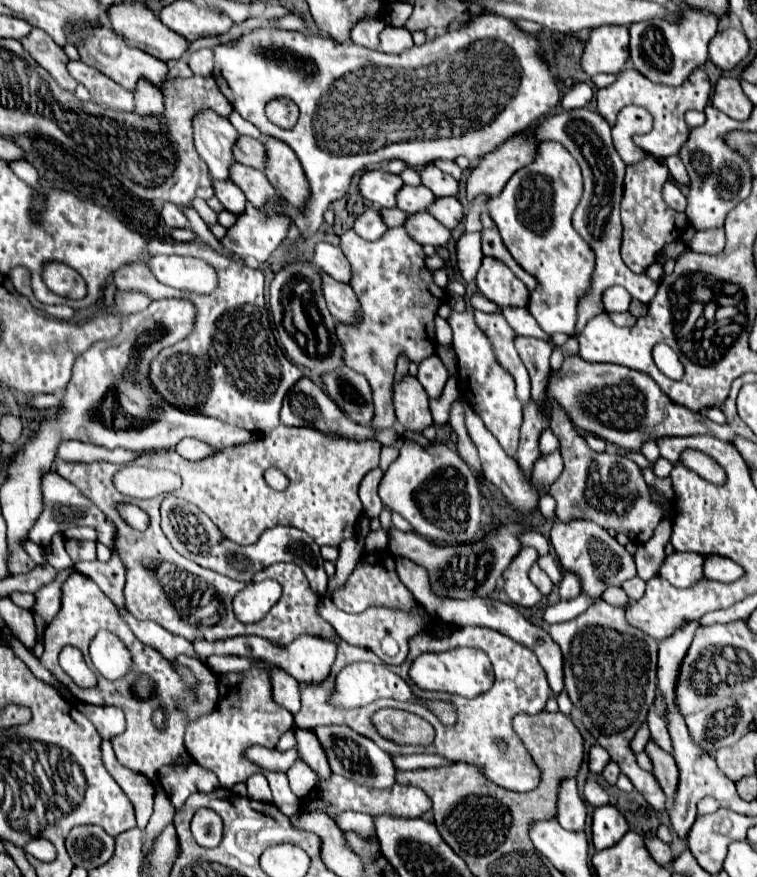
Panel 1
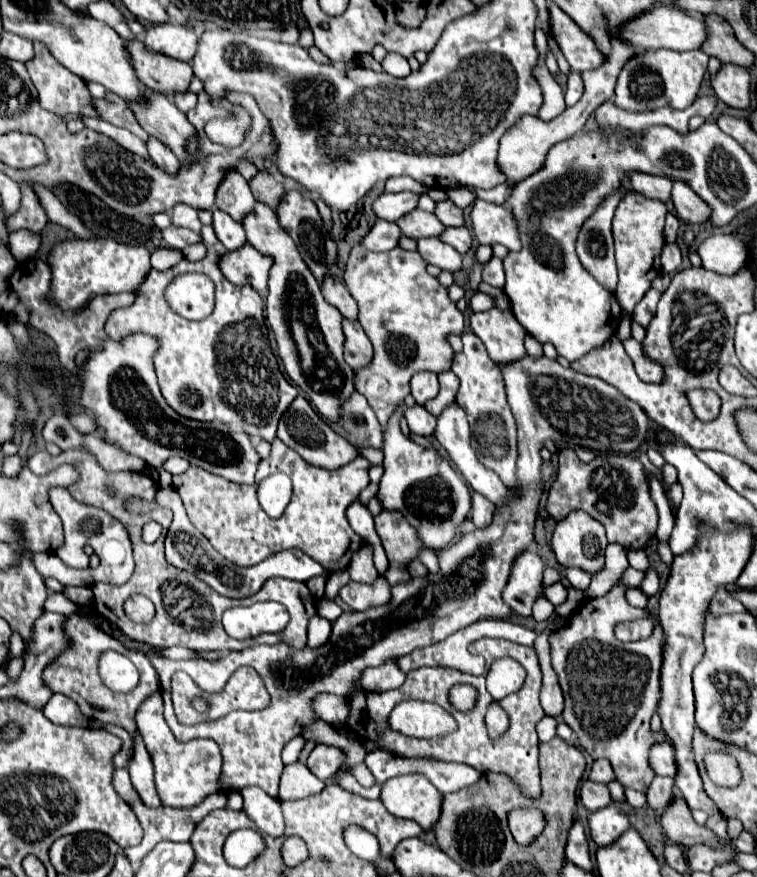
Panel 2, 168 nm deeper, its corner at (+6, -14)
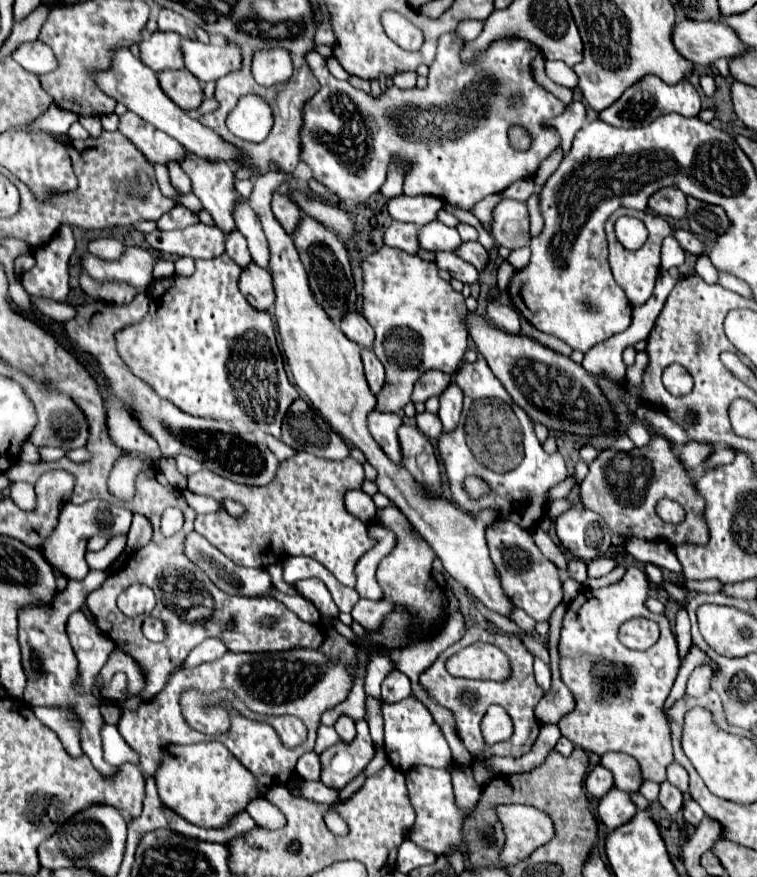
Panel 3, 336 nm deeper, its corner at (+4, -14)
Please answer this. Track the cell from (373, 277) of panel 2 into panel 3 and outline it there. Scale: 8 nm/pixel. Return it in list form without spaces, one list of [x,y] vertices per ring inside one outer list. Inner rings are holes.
[[[384,246],[370,254],[362,262],[362,270],[362,316],[376,332],[374,354],[386,368],[386,384],[376,396],[376,410],[400,412],[410,402],[412,386],[422,372],[438,368],[440,372],[454,374],[456,368],[460,368],[468,348],[468,332],[462,324],[466,314],[464,296],[438,276],[434,262],[424,262],[398,248]]]

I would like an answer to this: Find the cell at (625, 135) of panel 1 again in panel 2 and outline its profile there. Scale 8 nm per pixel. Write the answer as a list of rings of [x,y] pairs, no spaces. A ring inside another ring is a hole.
[[[626,172],[630,178],[630,184],[636,192],[656,198],[656,200],[670,200],[670,190],[672,190],[672,180],[666,180],[664,176],[650,176],[644,172]]]

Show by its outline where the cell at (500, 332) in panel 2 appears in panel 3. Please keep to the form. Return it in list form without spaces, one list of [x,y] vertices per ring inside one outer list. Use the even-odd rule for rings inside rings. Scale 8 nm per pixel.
[[[498,302],[488,304],[488,320],[496,324],[496,328],[510,332],[510,334],[520,334],[520,318],[514,308],[502,306]]]

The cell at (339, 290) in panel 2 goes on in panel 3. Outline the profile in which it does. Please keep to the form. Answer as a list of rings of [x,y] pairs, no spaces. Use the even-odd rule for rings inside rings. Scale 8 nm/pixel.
[[[348,314],[342,322],[340,322],[340,330],[352,340],[356,342],[360,348],[366,350],[374,350],[374,330],[372,326],[366,322],[366,318],[362,314]]]

